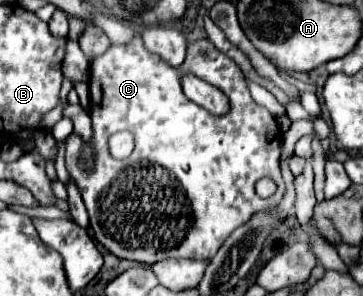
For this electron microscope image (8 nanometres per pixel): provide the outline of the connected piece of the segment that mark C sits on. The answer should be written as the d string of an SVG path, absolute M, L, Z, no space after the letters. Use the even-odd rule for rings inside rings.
M135 34L135 38L127 44L111 44L103 54L91 58L89 90L95 170L86 173L78 167L85 143L75 132L65 138L65 166L83 196L95 240L113 256L141 264L155 264L165 258L211 260L233 230L243 226L255 212L275 208L283 198L285 184L279 170L279 120L267 108L253 102L239 64L219 52L209 38L187 44L187 56L181 68L175 68L157 54L151 54L143 44L141 34ZM187 72L223 90L229 98L231 110L223 116L213 116L203 106L187 100L179 84L179 78ZM121 130L129 130L135 136L135 150L127 160L115 160L107 150L109 136ZM263 176L277 182L277 192L269 200L261 200L255 194L255 182Z

